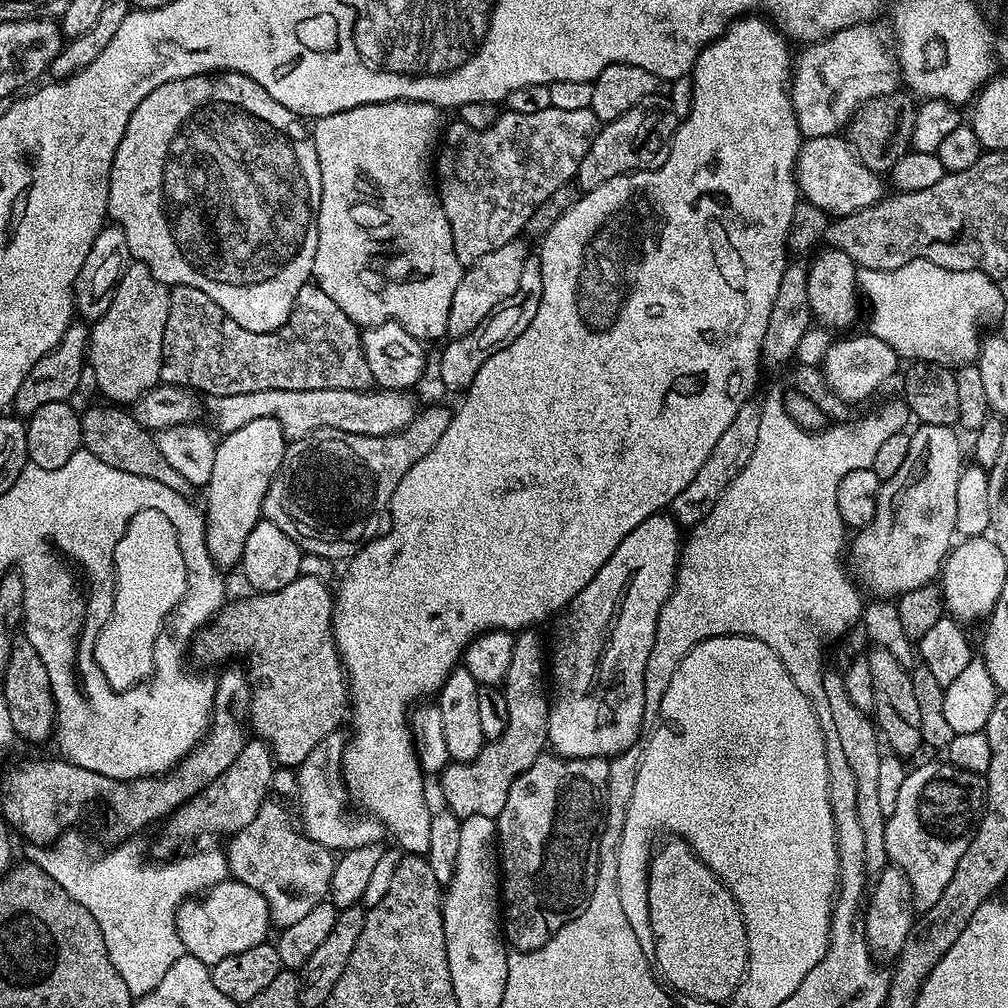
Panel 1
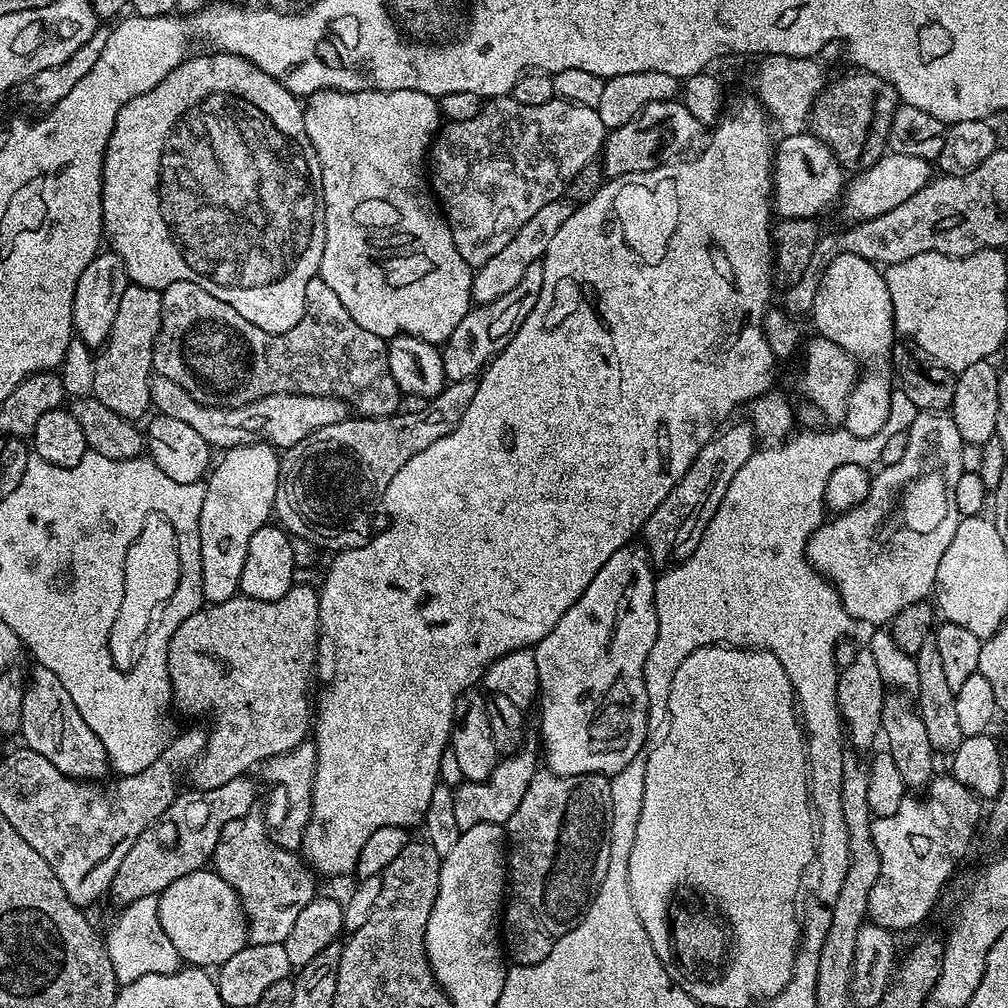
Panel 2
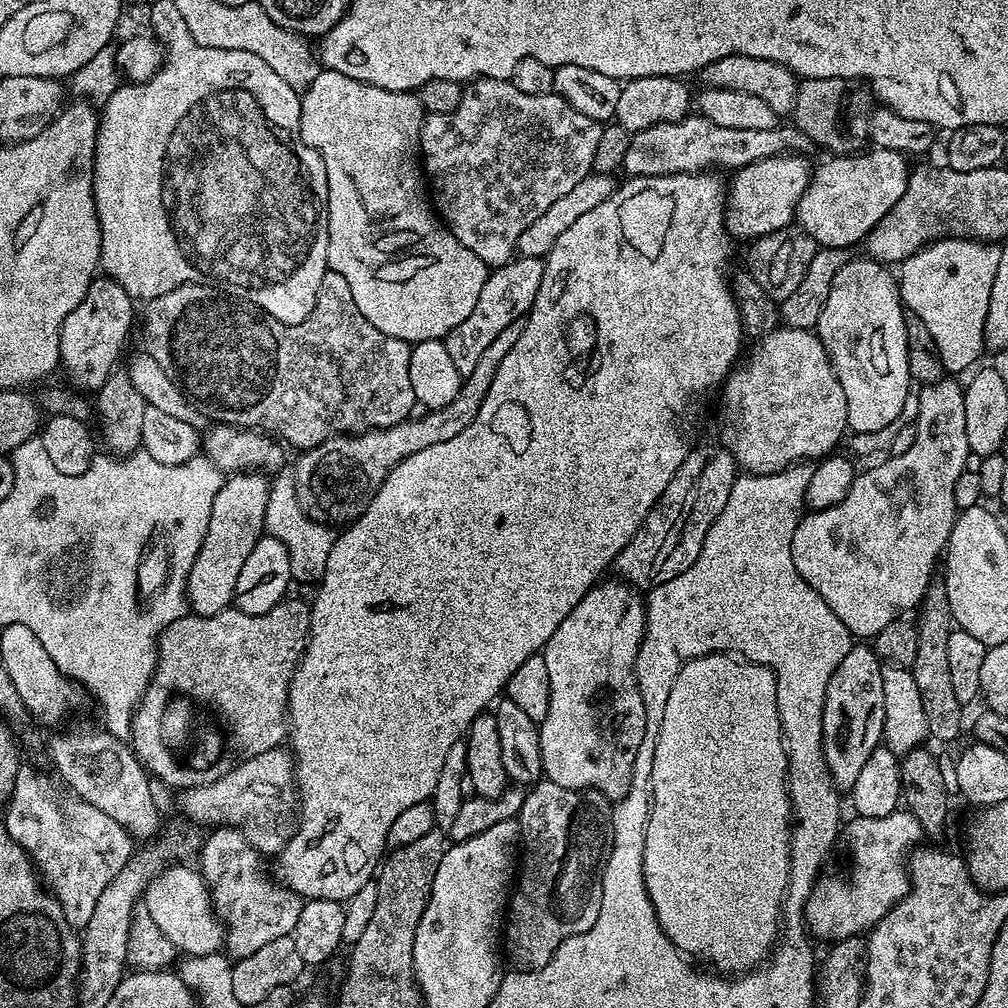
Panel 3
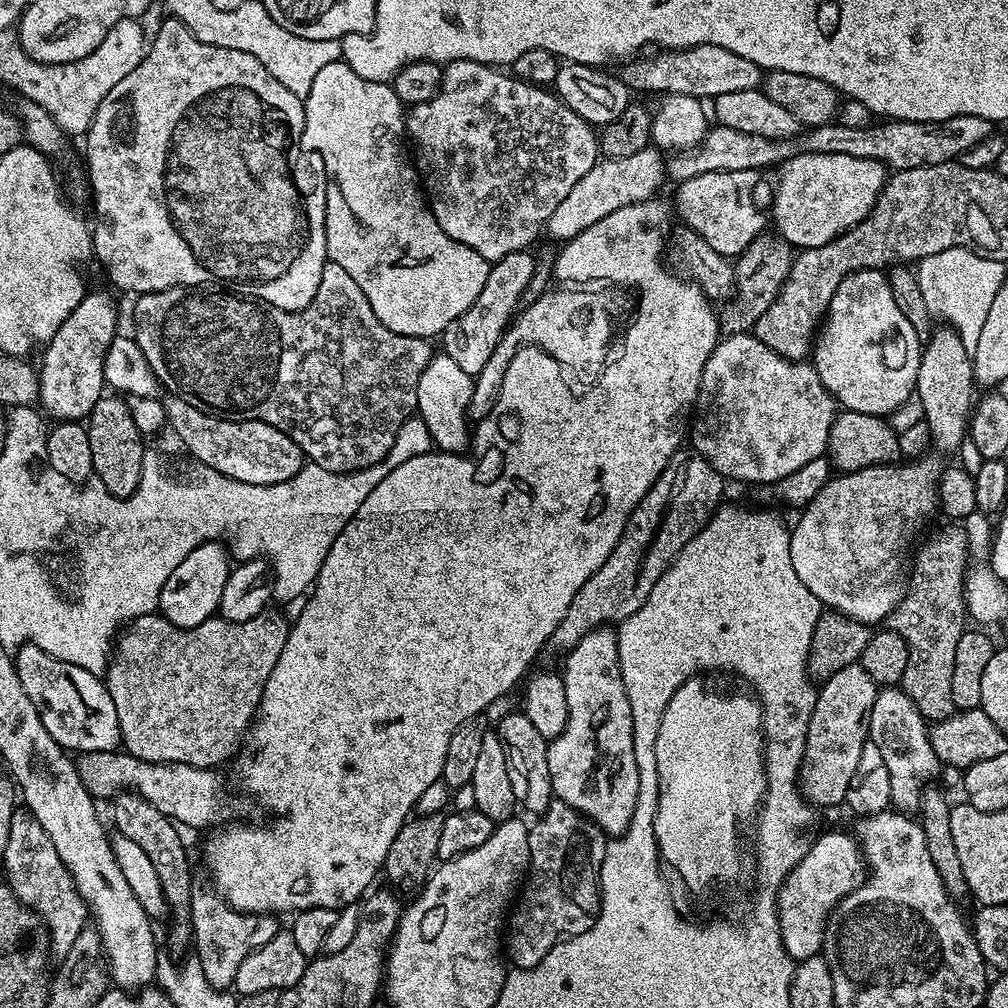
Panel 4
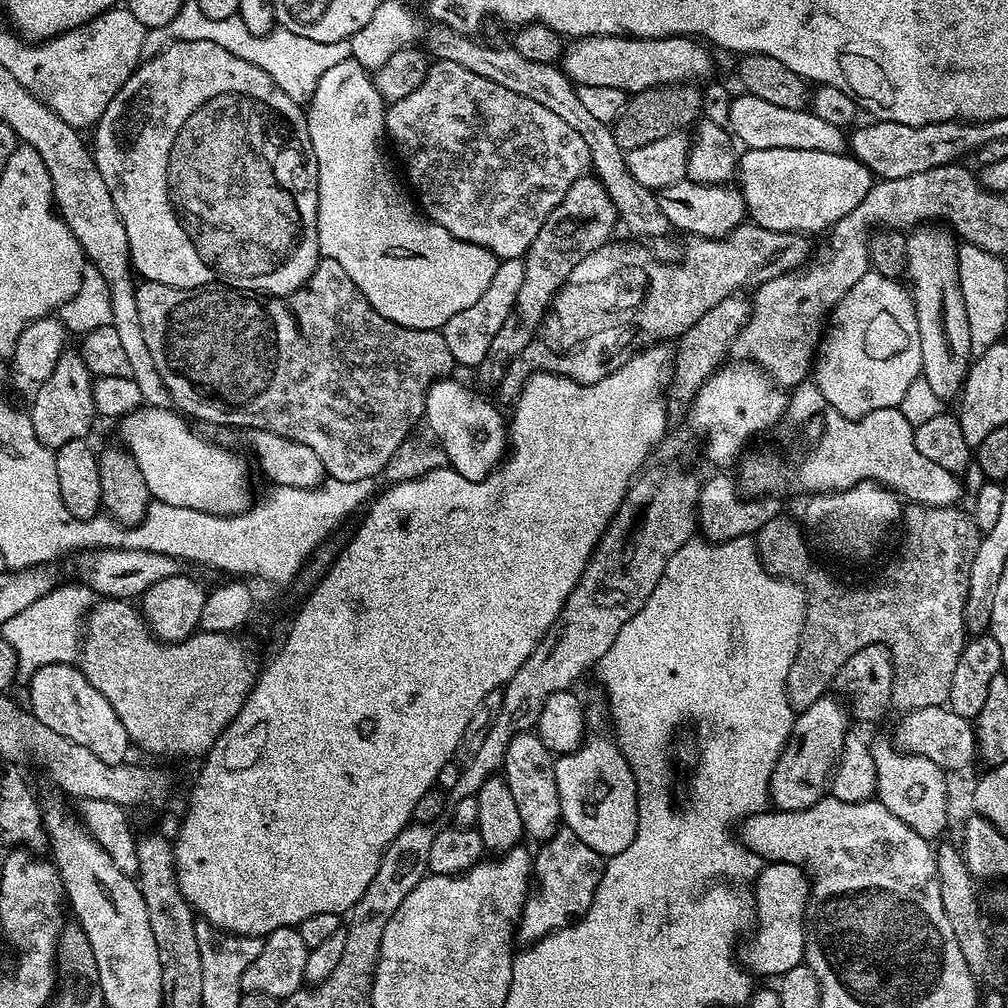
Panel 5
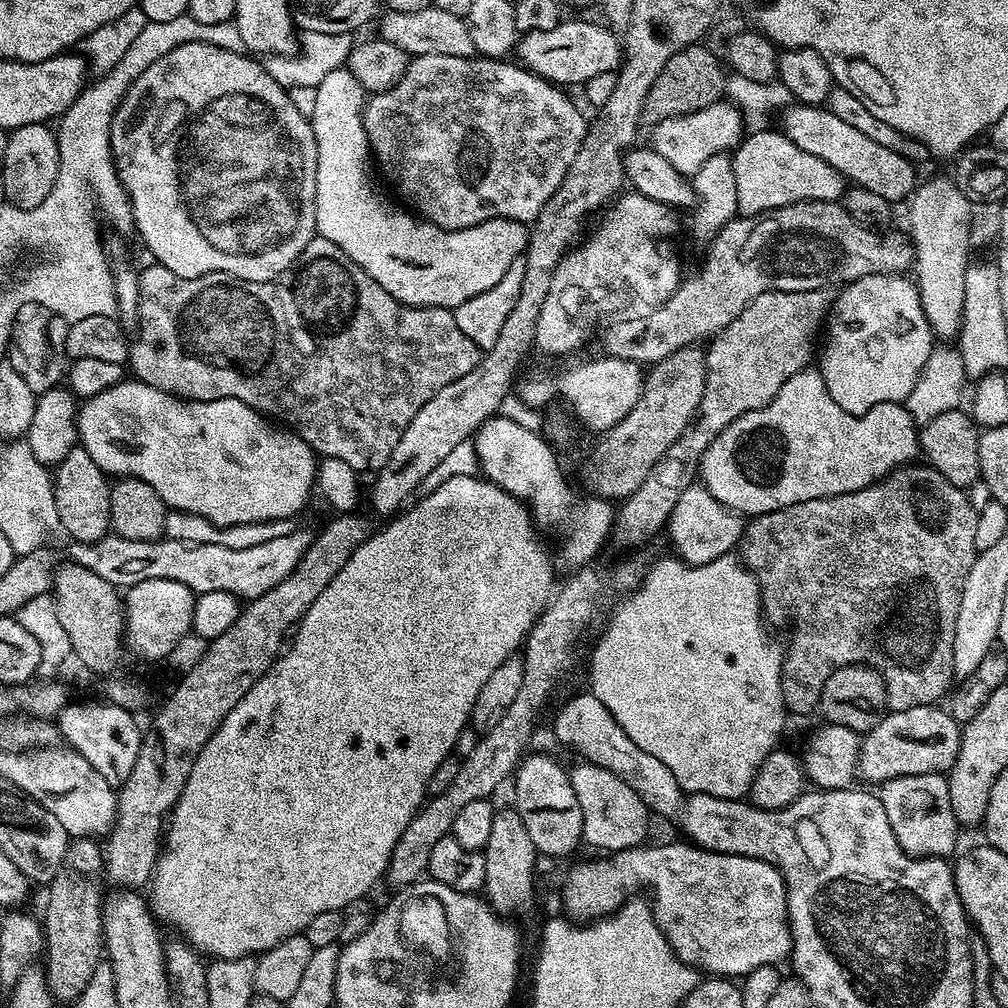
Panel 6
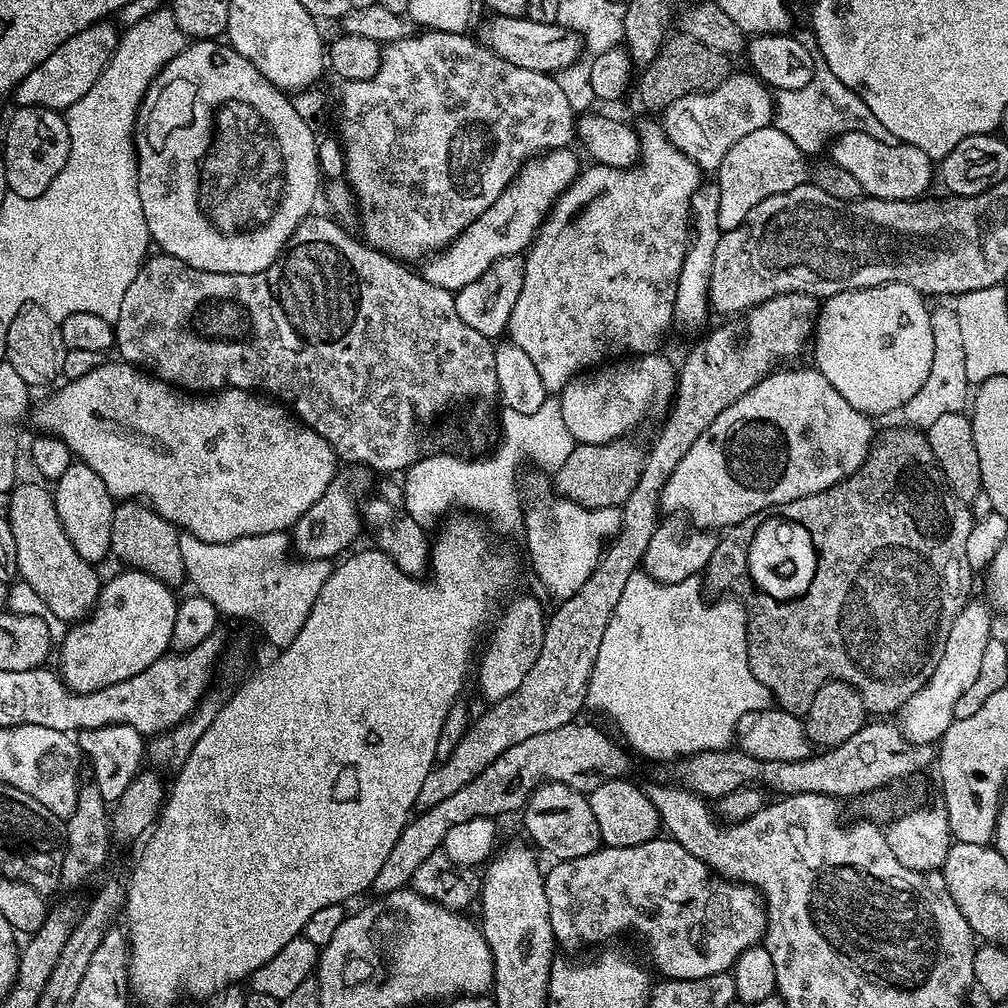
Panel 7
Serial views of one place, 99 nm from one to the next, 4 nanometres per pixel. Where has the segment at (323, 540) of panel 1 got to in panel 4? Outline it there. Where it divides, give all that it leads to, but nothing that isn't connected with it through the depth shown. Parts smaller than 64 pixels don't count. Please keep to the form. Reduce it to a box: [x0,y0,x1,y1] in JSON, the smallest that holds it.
[468,290,610,422]

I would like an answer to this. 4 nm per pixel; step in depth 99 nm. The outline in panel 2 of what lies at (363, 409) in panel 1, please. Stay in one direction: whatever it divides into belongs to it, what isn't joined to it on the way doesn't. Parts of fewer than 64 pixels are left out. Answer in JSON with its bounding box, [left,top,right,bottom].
[150,375,350,450]

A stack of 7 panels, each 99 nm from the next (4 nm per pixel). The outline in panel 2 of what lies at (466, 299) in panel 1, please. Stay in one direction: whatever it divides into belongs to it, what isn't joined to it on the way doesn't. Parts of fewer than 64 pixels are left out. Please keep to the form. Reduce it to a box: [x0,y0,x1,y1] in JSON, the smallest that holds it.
[473,199,572,305]

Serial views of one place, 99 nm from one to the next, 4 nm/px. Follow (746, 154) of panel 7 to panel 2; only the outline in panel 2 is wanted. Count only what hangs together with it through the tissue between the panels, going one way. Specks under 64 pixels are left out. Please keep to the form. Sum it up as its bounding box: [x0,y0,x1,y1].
[842,151,934,222]

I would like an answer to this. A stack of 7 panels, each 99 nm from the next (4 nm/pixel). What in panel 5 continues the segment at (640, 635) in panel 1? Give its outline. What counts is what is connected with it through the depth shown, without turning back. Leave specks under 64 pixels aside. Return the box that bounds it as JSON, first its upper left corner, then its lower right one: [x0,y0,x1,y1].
[554,735,640,858]

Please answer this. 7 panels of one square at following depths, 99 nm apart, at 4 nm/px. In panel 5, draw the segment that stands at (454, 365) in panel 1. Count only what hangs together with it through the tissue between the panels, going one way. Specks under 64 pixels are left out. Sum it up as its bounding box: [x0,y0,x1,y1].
[442,259,526,370]

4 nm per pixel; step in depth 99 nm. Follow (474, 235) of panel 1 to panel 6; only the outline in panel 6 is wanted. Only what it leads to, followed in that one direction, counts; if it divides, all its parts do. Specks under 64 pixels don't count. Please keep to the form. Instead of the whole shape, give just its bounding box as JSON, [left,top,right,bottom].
[364,54,586,228]

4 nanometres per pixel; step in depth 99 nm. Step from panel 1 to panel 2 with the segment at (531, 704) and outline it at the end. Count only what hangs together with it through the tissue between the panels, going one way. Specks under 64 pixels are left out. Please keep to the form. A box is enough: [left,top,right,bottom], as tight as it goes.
[454,746,538,830]

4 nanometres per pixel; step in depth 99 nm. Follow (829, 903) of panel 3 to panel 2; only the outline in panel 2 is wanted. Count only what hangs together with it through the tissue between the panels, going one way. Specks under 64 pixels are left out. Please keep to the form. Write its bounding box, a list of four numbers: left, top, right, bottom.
[870,774,982,934]

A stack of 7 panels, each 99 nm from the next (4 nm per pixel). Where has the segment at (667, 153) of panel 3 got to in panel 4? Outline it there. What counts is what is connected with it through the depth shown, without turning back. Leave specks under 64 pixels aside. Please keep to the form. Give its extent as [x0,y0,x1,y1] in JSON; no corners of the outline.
[666,113,995,181]

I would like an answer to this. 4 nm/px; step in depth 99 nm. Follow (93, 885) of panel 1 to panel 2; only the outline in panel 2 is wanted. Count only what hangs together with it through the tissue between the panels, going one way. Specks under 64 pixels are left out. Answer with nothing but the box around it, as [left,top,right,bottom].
[106,896,180,985]

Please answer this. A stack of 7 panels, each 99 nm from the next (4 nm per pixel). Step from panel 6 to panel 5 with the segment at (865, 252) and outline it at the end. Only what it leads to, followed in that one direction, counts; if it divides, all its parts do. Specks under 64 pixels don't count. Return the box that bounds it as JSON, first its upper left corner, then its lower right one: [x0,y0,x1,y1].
[636,222,809,346]

